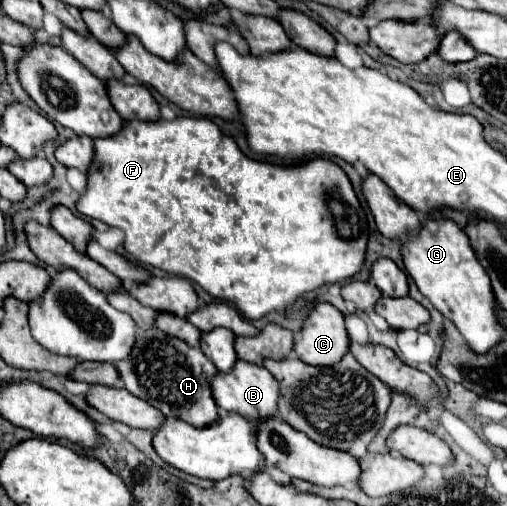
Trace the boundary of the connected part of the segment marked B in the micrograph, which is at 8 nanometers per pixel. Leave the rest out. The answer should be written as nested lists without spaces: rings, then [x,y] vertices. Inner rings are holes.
[[[238,360],[238,366],[234,366],[234,370],[230,370],[230,374],[216,372],[210,388],[212,388],[212,398],[216,400],[218,408],[222,408],[222,410],[236,412],[236,414],[242,414],[242,416],[254,418],[254,420],[278,416],[278,406],[276,406],[278,382],[264,366]]]

